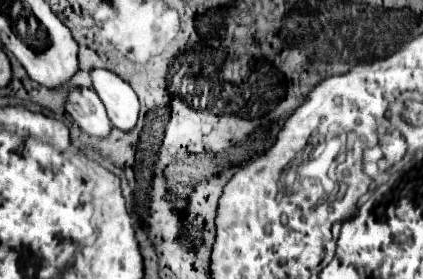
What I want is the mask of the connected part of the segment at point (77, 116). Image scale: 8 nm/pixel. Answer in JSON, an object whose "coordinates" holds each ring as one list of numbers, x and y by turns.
{"coordinates":[[74,88,68,94,66,112,74,118,84,134,96,140,106,140,112,132,112,124,106,116,106,108,94,90]]}

